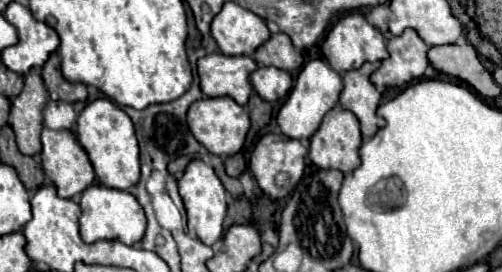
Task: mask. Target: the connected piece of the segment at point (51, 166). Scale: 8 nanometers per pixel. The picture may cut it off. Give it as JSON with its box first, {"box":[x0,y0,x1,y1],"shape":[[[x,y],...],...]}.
{"box":[40,126,94,198],"shape":[[[44,126],[40,160],[42,160],[42,170],[44,170],[46,178],[52,180],[60,198],[72,198],[74,194],[80,194],[94,182],[94,168],[88,160],[86,150],[80,146],[80,142],[72,130],[52,130],[52,128]]]}

